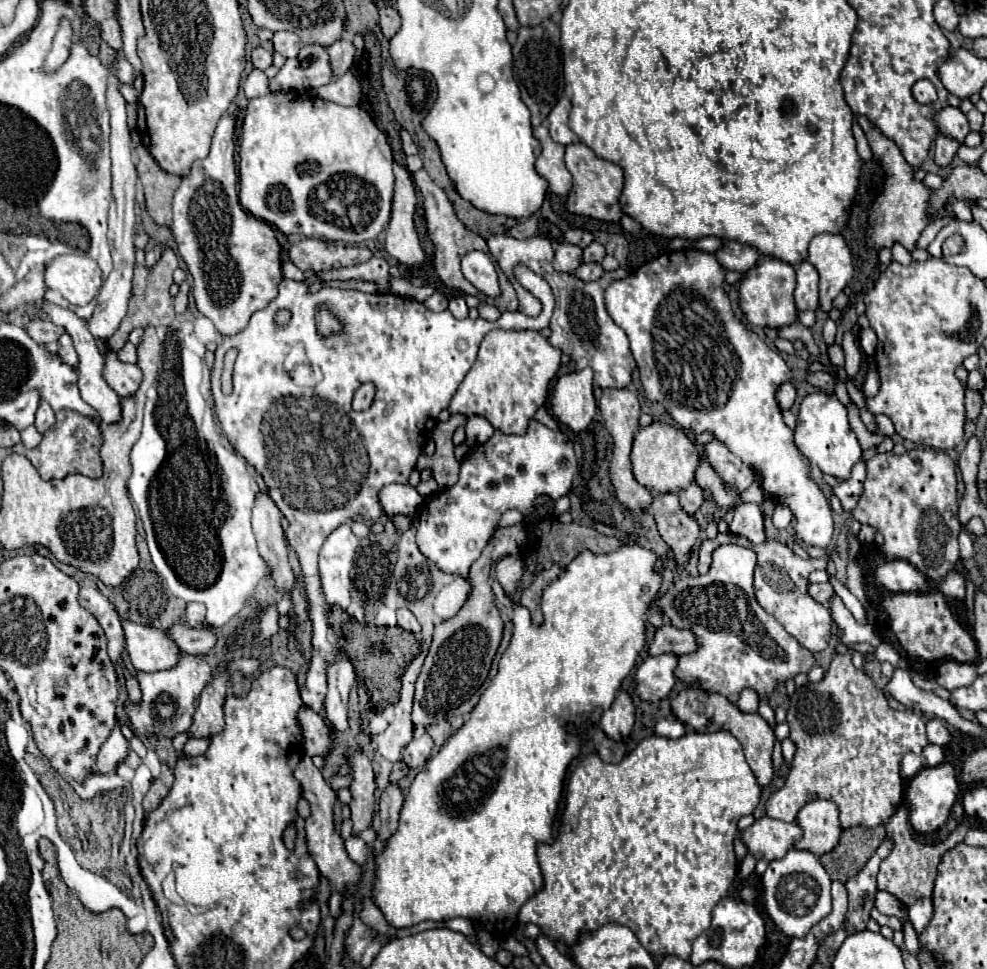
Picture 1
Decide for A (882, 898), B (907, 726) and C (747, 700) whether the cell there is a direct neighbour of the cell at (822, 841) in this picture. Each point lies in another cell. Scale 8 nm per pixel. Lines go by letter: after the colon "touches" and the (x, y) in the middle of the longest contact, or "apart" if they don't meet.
A: apart
B: touches (826, 799)
C: apart

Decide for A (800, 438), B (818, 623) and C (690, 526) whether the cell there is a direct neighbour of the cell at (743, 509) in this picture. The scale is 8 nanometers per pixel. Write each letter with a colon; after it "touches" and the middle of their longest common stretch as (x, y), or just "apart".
A: apart
B: touches (746, 538)
C: apart

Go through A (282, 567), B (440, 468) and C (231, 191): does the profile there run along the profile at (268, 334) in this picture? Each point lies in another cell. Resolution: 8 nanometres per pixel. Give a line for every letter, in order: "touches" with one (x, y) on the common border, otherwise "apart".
A: touches (275, 504)
B: touches (433, 430)
C: touches (255, 311)

